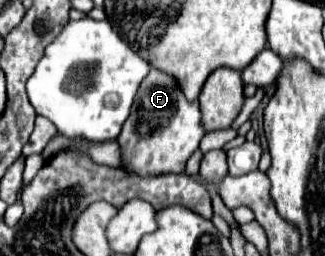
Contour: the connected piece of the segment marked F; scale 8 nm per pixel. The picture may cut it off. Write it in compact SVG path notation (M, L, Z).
M150 69L148 77L138 89L132 113L118 137L122 149L122 169L140 173L140 177L156 177L158 173L182 173L186 161L198 149L202 137L204 129L200 125L198 101L190 103L170 75L158 69Z

